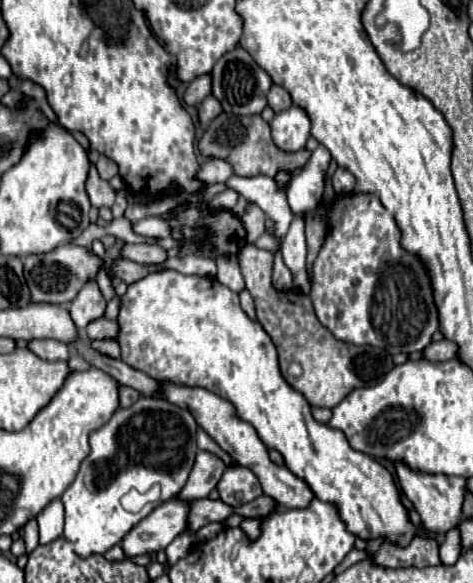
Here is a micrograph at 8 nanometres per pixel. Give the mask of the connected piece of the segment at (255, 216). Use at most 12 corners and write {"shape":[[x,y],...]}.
{"shape":[[250,204],[242,218],[248,242],[264,234],[264,212]]}

